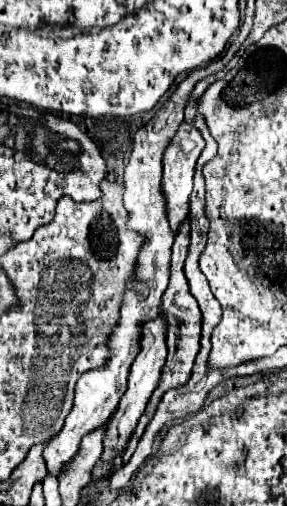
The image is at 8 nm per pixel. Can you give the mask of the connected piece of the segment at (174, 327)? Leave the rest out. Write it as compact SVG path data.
M189 220L185 224L181 224L181 230L177 232L175 236L175 244L173 244L173 256L171 256L171 278L169 278L169 286L163 294L163 304L161 304L161 316L165 318L165 324L167 324L167 332L165 332L165 338L167 338L167 348L169 348L169 354L167 354L167 362L163 366L163 374L161 374L161 380L153 392L153 396L149 398L147 402L147 408L137 424L137 432L133 432L133 436L129 438L129 448L125 448L125 454L121 456L123 458L123 464L127 464L127 460L133 456L135 448L137 448L137 442L139 438L143 436L145 432L145 426L151 422L155 410L157 410L157 404L159 400L163 398L163 394L167 390L173 390L173 388L179 388L183 386L189 376L191 376L191 368L193 368L193 362L195 362L195 356L199 352L199 338L201 338L201 312L199 312L199 306L197 306L197 300L191 296L189 292L189 284L185 280L185 274L183 274L183 262L185 262L185 256L187 256L187 246L189 246Z

